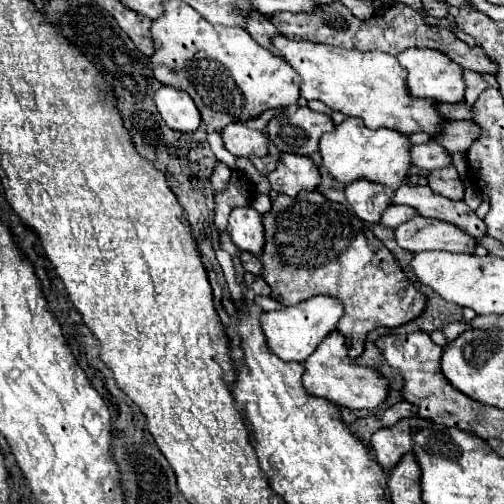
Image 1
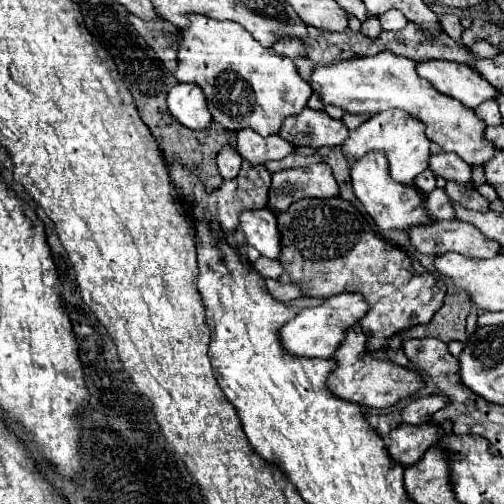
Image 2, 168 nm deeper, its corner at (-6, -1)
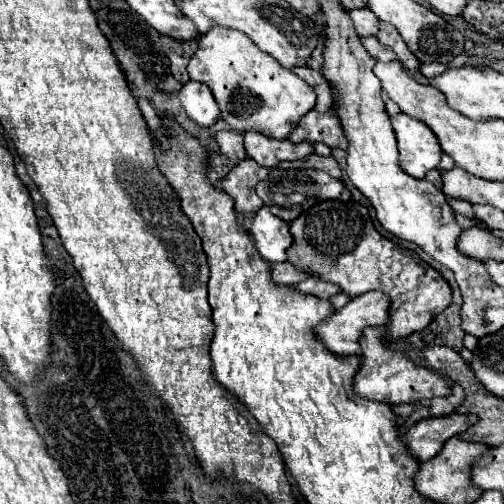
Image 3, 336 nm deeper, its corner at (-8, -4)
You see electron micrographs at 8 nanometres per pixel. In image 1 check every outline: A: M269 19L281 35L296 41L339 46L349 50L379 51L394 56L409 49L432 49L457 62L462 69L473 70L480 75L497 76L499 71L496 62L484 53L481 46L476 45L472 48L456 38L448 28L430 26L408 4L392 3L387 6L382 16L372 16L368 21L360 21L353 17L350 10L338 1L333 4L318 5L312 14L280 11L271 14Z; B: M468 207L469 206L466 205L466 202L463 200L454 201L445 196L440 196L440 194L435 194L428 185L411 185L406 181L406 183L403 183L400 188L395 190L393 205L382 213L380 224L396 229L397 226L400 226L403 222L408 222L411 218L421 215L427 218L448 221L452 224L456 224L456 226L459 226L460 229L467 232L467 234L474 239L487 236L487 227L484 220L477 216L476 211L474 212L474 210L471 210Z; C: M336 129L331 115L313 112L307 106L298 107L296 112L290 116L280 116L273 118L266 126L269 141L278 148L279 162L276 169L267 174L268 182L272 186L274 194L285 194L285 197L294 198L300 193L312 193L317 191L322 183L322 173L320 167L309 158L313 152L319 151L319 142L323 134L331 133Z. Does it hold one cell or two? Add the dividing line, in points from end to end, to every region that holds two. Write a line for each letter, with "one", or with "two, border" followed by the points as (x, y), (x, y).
A: one
B: two, border (393, 205), (410, 205), (419, 214)
C: two, border (280, 154), (287, 152), (308, 157)

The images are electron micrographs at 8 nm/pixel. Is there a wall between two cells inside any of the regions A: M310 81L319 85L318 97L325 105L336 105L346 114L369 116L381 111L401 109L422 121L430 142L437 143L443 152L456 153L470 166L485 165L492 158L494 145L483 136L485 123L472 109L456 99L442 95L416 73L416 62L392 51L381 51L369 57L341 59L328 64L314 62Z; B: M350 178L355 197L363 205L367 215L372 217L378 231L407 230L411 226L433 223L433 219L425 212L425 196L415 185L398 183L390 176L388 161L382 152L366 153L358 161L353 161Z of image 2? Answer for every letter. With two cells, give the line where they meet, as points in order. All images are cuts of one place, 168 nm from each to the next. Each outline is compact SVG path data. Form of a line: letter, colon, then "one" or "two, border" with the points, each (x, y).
A: one
B: one

